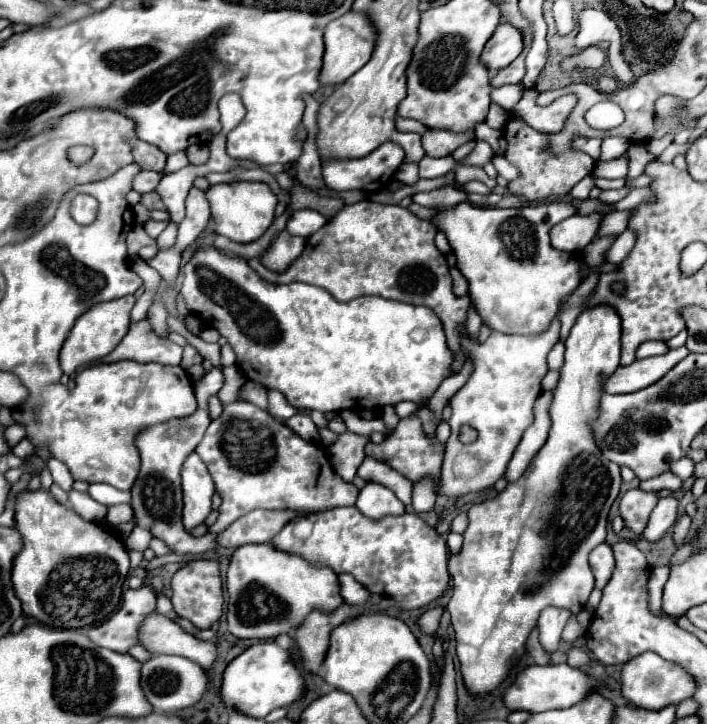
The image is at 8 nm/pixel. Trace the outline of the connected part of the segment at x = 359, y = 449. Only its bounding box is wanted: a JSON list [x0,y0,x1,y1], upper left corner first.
[327,432,369,482]

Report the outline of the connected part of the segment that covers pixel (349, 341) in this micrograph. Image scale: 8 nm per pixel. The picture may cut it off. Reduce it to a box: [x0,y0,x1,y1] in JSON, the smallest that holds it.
[181,246,451,412]

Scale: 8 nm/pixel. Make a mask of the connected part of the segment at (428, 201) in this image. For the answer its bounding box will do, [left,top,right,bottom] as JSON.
[413,186,467,208]

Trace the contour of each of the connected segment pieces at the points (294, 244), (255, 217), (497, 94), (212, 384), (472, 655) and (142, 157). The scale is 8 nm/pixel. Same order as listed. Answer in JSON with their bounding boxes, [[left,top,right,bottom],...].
[[261,232,303,272],[199,182,277,244],[491,84,521,112],[131,367,224,554],[447,306,621,696],[131,138,167,174]]

